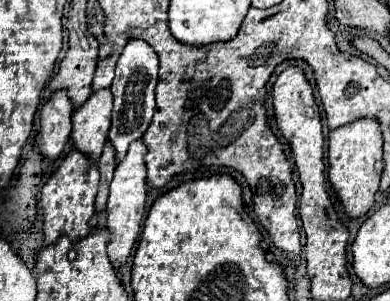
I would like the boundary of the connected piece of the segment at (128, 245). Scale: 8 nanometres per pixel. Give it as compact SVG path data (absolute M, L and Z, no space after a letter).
M142 139L132 141L126 157L116 165L114 179L110 183L110 197L108 197L108 205L106 205L106 213L108 213L106 227L110 229L108 255L110 255L110 261L116 269L132 253L134 241L138 239L138 233L142 229L142 221L146 215L146 163L144 163L146 151L148 151L148 147Z

